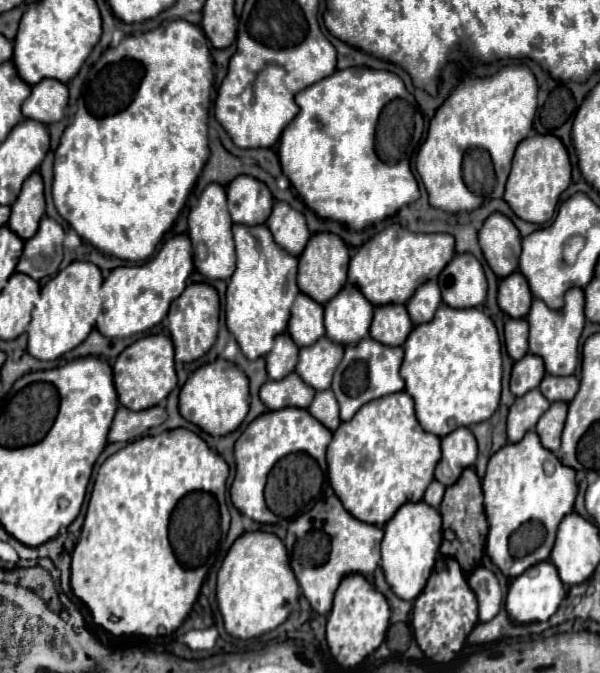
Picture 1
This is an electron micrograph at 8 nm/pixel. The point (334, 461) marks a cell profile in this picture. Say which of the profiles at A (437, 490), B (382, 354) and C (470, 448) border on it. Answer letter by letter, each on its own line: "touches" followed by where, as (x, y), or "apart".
A: touches (426, 488)
B: touches (372, 400)
C: touches (440, 457)

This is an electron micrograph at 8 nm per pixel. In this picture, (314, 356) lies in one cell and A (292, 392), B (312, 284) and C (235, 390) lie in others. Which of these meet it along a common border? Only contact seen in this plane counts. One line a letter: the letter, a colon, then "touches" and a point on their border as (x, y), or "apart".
A: touches (305, 380)
B: apart
C: apart

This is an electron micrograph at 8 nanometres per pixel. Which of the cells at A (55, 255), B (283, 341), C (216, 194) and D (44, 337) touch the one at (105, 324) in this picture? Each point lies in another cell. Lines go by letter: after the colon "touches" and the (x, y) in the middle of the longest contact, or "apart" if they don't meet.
A: apart
B: apart
C: touches (189, 239)
D: touches (102, 304)

